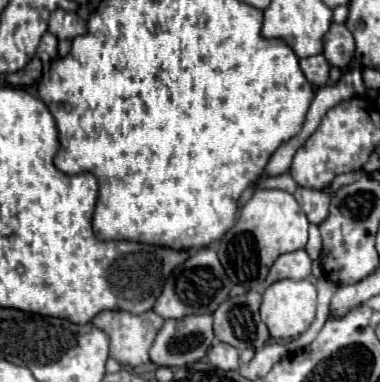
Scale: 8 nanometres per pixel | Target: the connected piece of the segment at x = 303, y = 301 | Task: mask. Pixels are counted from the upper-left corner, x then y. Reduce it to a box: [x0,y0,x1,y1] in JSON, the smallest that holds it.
[260,279,316,339]

